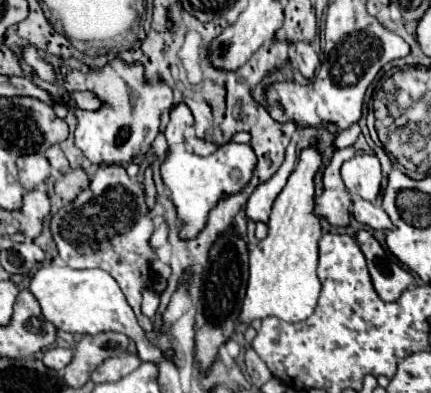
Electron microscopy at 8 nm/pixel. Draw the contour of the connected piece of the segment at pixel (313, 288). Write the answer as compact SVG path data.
M318 144L304 148L284 190L278 194L268 220L268 236L250 252L250 278L240 322L252 322L254 318L266 316L276 316L286 322L302 322L312 316L320 296L316 266L322 228L320 216L314 212L314 176L318 174L320 166L322 154Z

